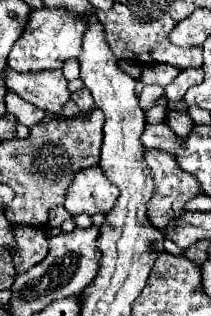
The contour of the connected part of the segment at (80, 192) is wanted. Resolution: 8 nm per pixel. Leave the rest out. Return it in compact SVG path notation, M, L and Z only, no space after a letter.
M88 167L86 171L78 171L72 185L66 191L64 207L70 215L108 215L118 199L118 187L108 183L106 175L100 167Z

